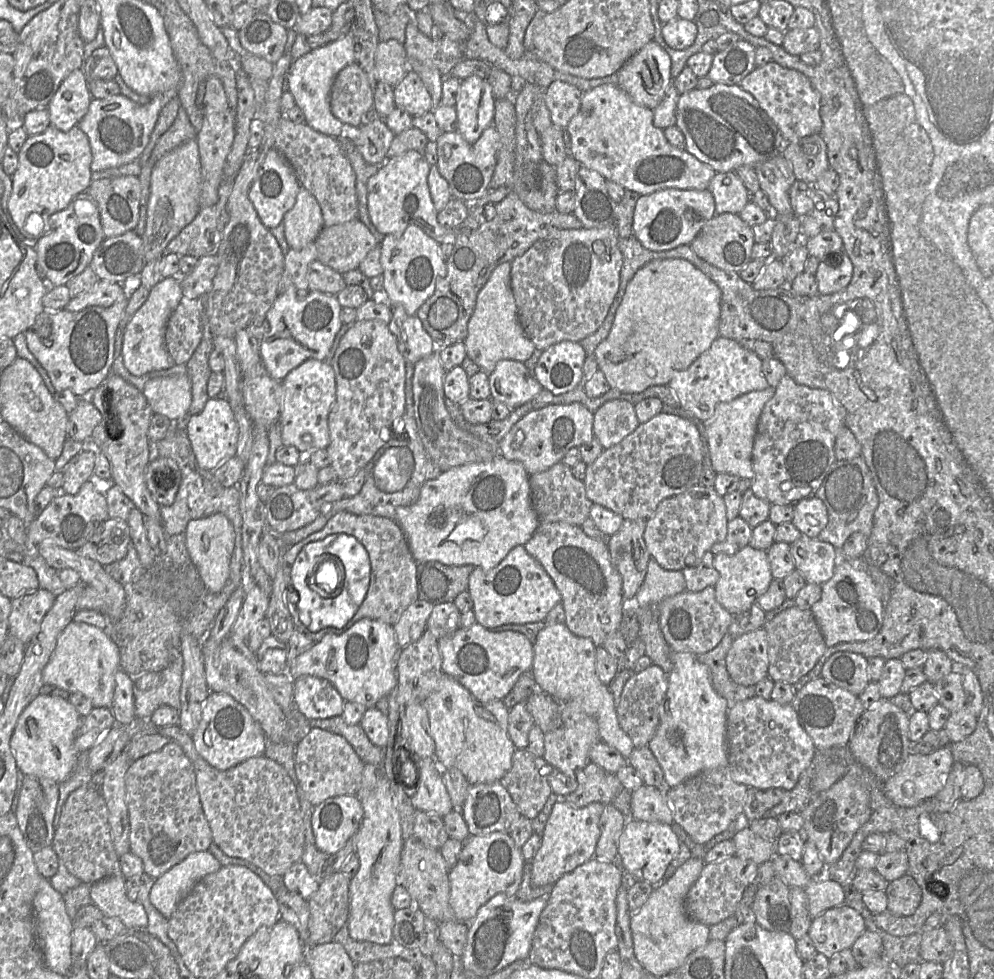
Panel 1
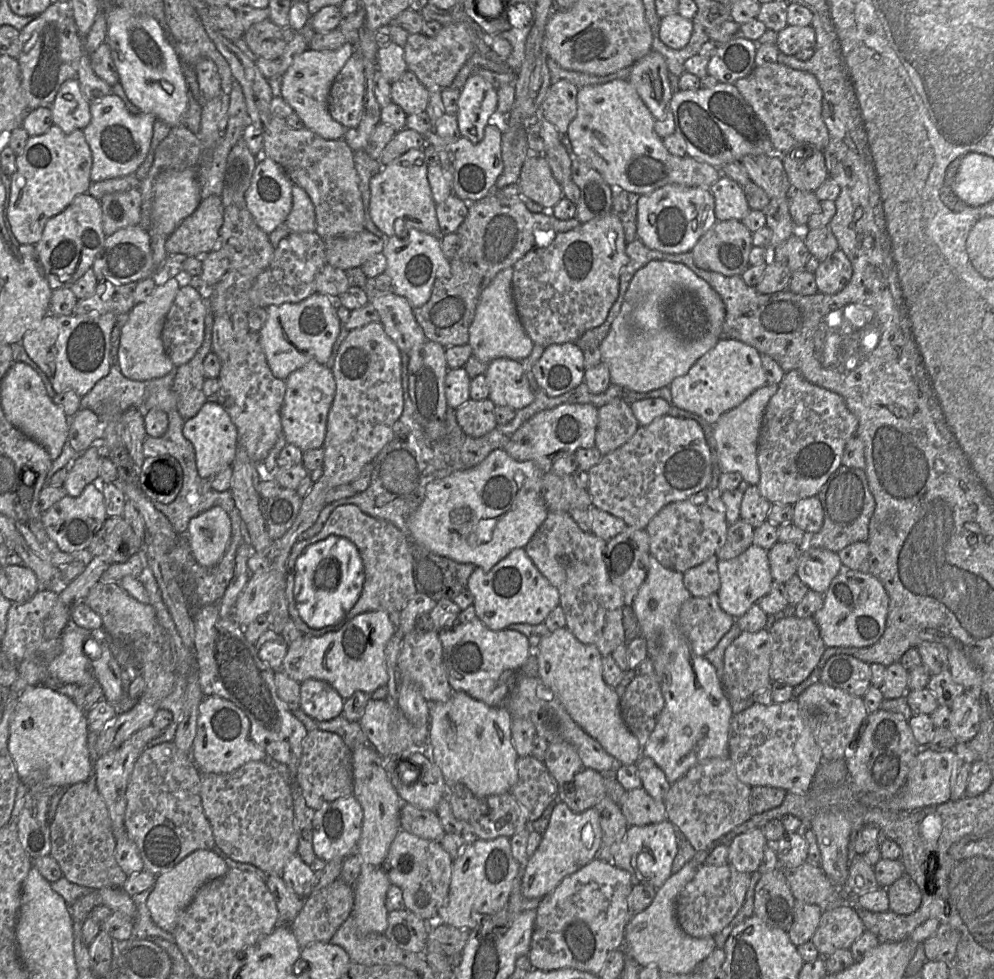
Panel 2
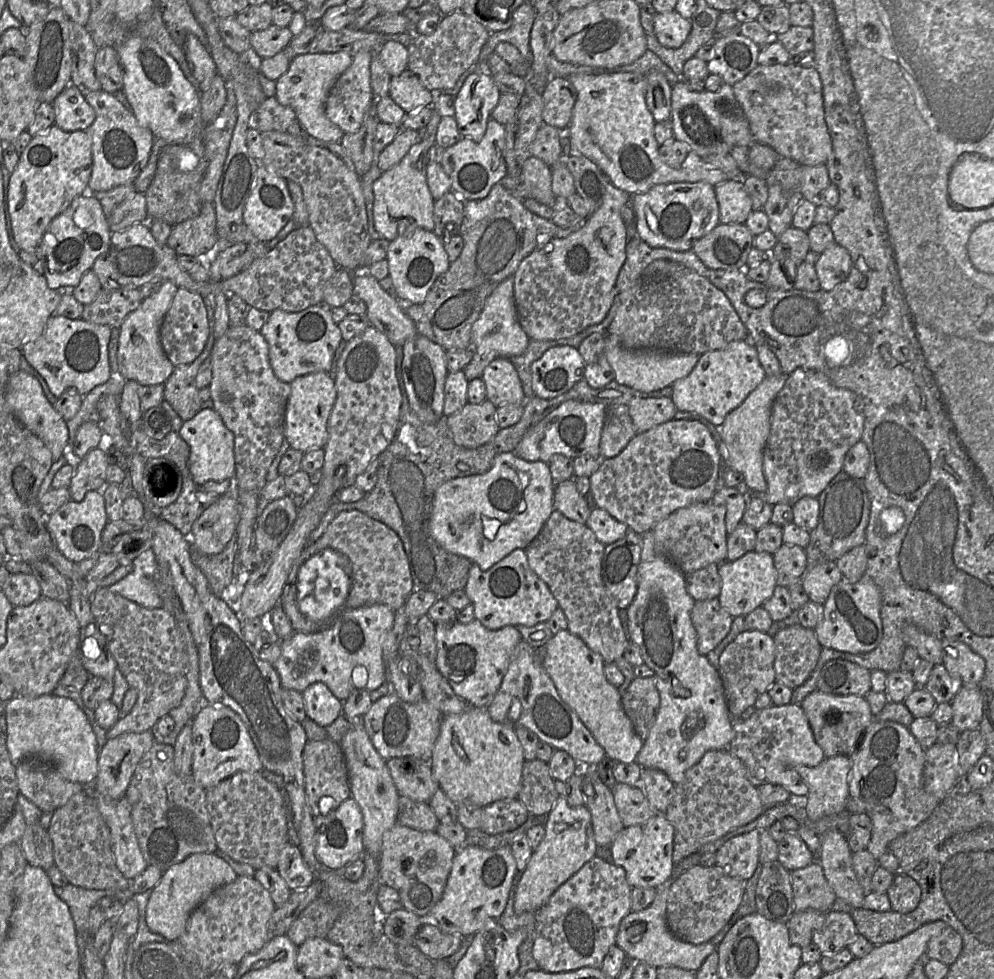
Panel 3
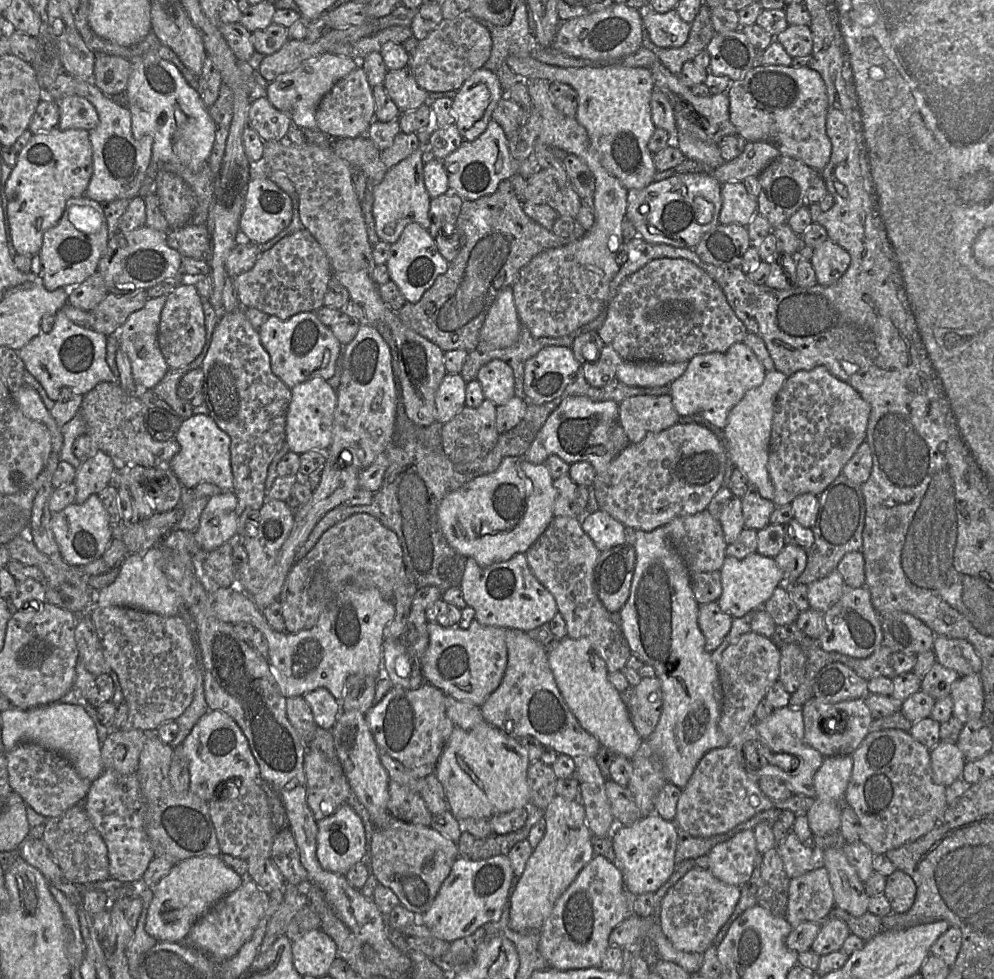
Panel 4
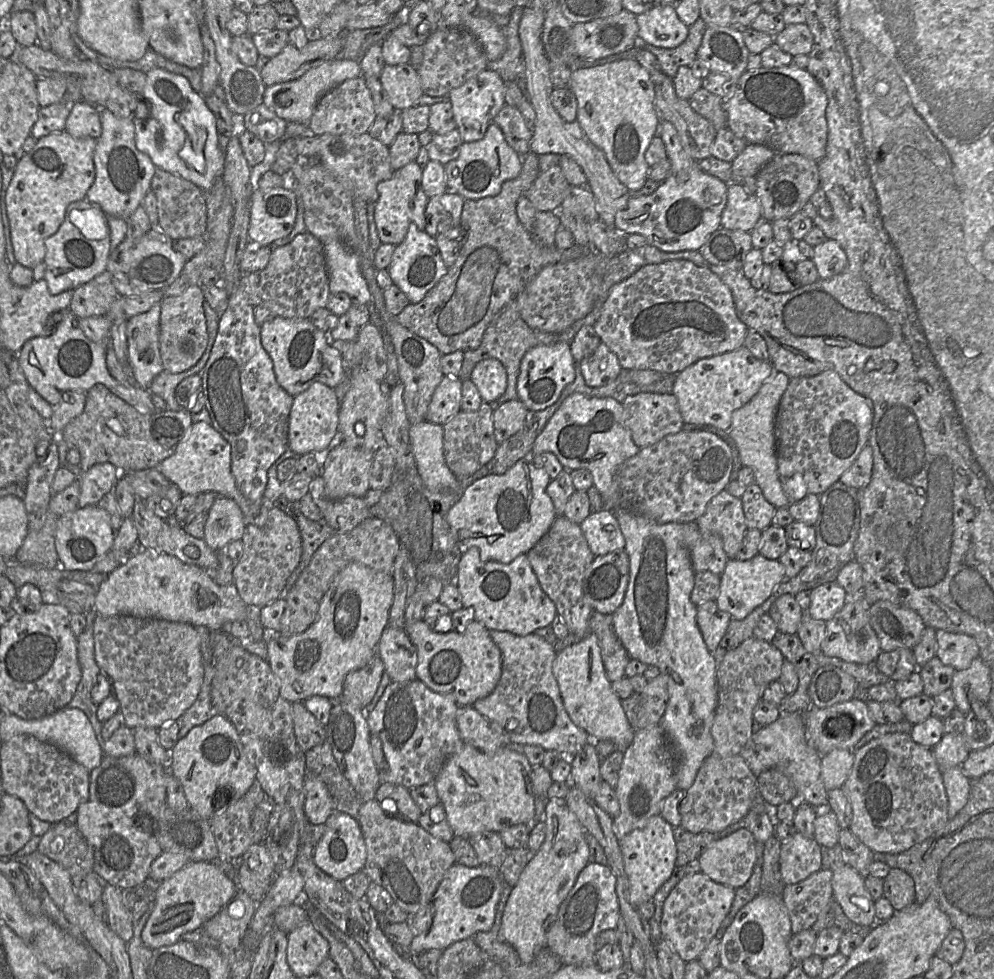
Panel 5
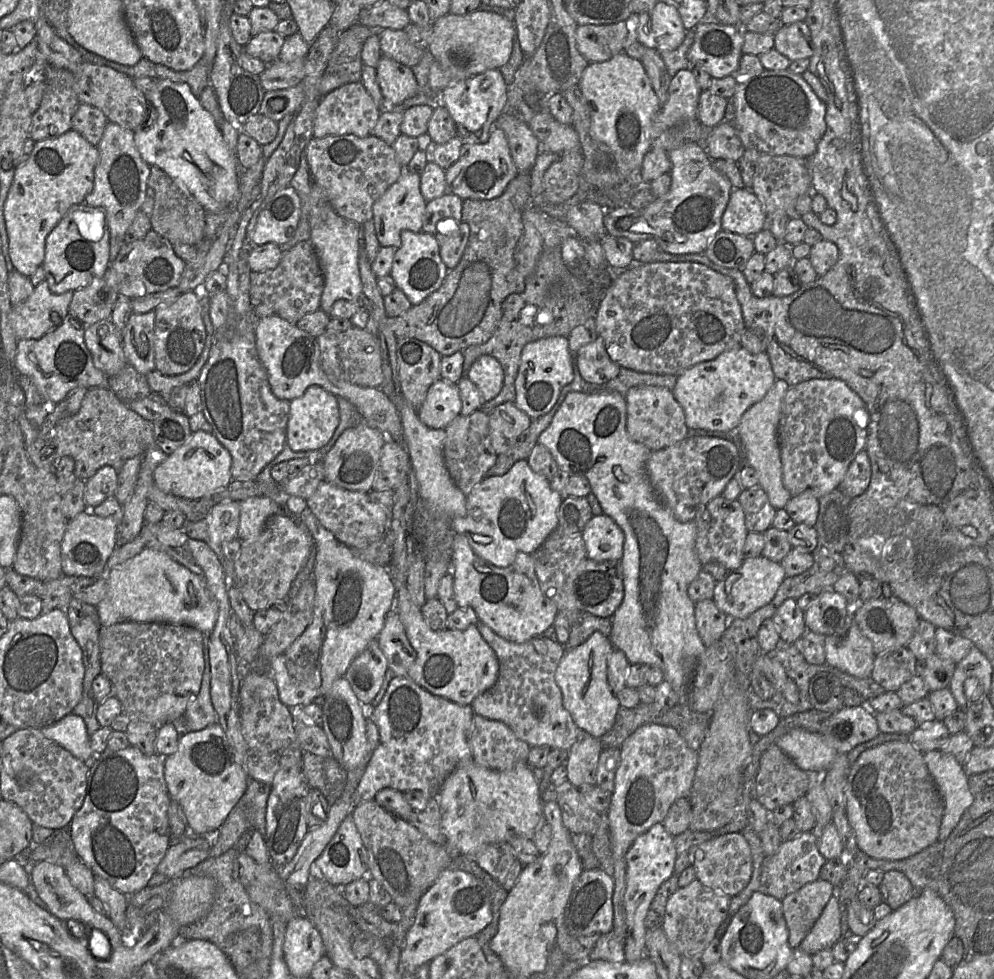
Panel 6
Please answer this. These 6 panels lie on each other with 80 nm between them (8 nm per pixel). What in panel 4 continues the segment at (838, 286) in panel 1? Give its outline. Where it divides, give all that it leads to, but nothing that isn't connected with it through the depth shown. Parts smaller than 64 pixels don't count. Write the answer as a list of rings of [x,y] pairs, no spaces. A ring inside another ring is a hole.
[[[831,239],[814,249],[810,260],[817,277],[817,283],[827,286],[835,283],[850,264],[849,253]]]

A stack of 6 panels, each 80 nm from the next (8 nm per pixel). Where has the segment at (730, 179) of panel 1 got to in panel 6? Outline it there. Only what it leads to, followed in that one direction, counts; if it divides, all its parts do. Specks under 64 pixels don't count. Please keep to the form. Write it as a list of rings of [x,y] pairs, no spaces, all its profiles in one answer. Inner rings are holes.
[[[733,188],[722,216],[722,229],[748,237],[767,228],[769,216],[757,196],[749,189]]]

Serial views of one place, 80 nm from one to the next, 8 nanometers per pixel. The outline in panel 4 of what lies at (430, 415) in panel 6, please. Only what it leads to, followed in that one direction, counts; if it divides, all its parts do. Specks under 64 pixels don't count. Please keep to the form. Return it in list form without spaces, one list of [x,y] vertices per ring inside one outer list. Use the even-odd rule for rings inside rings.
[[[446,373],[435,394],[435,422],[444,424],[465,406],[466,382],[460,373]]]

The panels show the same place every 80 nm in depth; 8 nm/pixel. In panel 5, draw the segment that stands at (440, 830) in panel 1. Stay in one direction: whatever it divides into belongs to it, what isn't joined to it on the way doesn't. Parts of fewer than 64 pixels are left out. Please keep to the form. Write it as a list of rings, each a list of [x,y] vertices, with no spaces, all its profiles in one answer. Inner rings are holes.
[[[384,783],[380,785],[375,795],[382,810],[389,816],[417,823],[422,812],[406,787]]]

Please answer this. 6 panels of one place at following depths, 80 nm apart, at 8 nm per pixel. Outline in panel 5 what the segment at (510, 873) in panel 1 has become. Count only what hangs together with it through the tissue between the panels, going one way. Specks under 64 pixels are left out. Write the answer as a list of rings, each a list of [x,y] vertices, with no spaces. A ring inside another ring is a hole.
[[[454,863],[427,907],[416,913],[411,925],[414,937],[409,947],[410,953],[420,955],[432,949],[443,951],[455,942],[489,930],[495,920],[501,888],[502,877],[499,869],[482,864],[470,868]]]

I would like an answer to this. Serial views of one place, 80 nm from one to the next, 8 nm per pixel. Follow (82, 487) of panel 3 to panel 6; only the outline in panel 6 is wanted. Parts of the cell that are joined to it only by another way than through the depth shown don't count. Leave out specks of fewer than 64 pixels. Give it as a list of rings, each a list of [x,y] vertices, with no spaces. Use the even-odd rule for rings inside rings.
[[[106,465],[87,479],[84,489],[84,503],[88,508],[100,505],[105,499],[114,496],[117,487],[118,471]]]

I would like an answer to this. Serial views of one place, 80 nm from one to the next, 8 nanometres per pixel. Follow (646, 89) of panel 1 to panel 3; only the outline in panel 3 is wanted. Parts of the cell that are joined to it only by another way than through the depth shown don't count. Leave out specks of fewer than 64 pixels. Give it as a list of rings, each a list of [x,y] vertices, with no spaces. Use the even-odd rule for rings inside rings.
[[[650,71],[646,75],[647,91],[646,104],[656,123],[671,118],[671,90],[672,86],[666,77],[657,71]]]

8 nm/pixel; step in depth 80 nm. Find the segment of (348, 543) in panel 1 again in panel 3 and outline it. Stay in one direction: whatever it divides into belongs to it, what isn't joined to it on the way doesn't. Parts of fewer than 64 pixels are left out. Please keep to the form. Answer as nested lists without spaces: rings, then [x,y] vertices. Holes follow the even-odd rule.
[[[331,548],[309,558],[298,572],[297,602],[300,612],[312,621],[322,621],[335,612],[344,612],[352,585],[352,567],[349,559]]]

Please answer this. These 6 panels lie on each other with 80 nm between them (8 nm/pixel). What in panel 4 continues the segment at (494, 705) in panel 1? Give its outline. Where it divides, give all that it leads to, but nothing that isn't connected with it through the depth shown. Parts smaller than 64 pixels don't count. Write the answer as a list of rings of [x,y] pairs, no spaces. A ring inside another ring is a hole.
[[[488,722],[473,729],[454,727],[435,768],[443,787],[450,812],[457,821],[491,817],[524,808],[530,804],[527,751],[514,739]]]

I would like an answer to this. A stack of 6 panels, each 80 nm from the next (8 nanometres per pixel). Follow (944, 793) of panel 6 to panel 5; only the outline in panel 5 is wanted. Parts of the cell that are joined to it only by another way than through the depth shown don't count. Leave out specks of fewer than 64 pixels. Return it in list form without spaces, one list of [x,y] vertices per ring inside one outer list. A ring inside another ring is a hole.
[[[961,766],[942,770],[942,779],[948,798],[948,818],[952,819],[968,801],[970,779]]]

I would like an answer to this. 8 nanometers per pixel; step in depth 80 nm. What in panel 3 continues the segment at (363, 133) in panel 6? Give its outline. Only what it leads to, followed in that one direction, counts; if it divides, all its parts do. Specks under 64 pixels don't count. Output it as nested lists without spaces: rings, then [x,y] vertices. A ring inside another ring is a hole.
[[[359,51],[353,56],[349,68],[336,80],[330,89],[326,102],[325,113],[328,119],[336,124],[344,133],[357,132],[368,110],[376,103],[370,82],[370,65],[374,52]]]

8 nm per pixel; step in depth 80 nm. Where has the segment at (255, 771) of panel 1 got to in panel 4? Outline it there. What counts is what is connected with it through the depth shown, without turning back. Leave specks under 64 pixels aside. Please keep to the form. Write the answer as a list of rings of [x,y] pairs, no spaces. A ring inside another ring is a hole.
[[[234,778],[227,781],[227,783],[215,789],[215,796],[208,802],[208,809],[222,854],[228,854],[243,860],[247,860],[251,856],[271,857],[272,844],[277,830],[272,824],[267,795],[260,780]]]

